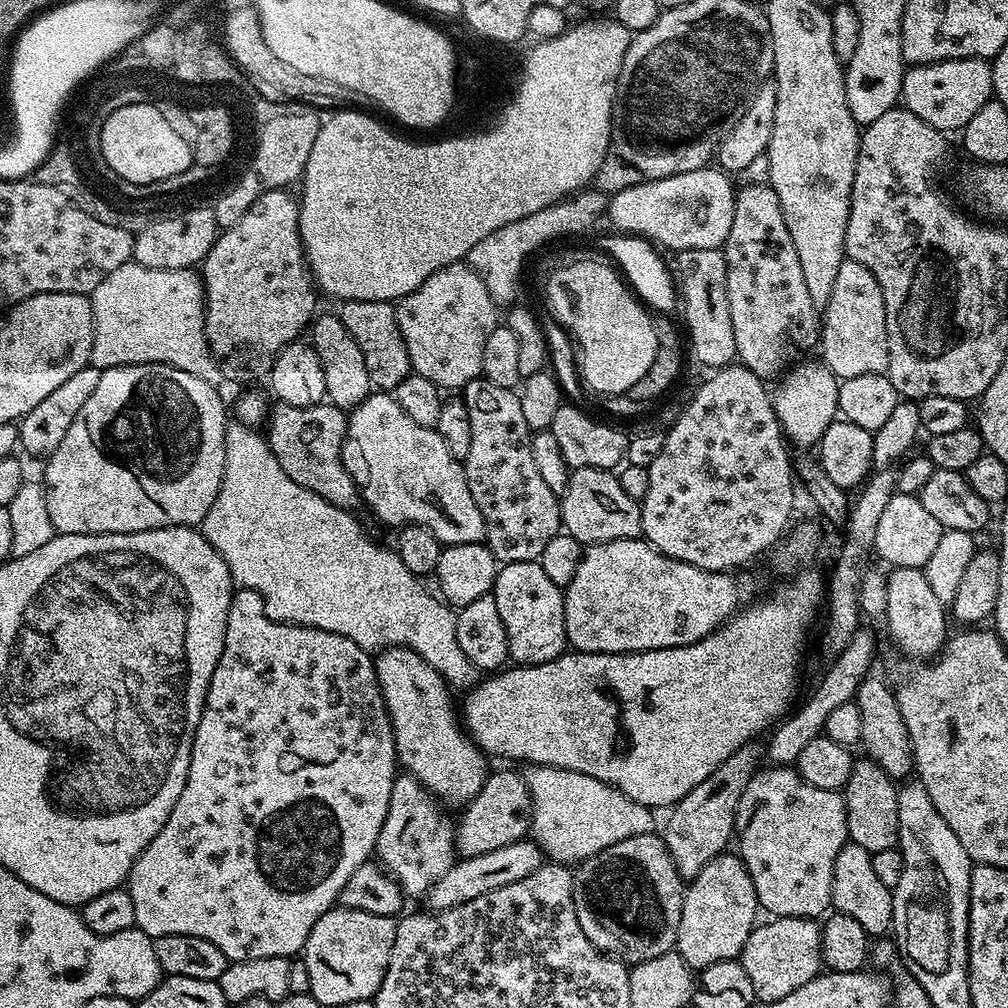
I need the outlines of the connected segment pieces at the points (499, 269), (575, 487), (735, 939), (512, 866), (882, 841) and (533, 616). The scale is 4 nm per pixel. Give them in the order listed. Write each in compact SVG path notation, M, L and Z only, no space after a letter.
M587 188L575 193L571 197L560 200L558 203L543 207L526 218L502 226L482 238L467 254L466 260L469 267L479 274L486 283L490 292L491 300L497 307L506 308L513 305L517 300L517 280L526 258L538 248L550 240L560 238L566 234L583 235L583 227L595 223L596 216L605 214L607 211L607 197L597 188Z
M582 467L571 469L568 484L564 487L560 501L560 522L563 531L573 536L582 546L601 544L602 542L639 539L641 530L640 503L636 501L621 486L619 477L609 469Z
M721 854L714 857L710 862L706 862L706 866L702 866L700 873L691 880L684 890L682 918L678 922L675 951L679 952L680 957L694 970L705 968L714 962L737 959L742 946L746 946L746 938L751 934L758 920L758 917L756 917L758 905L754 882L739 855L728 855Z
M531 838L518 842L510 842L510 846L498 846L498 850L489 850L487 854L465 856L457 859L434 886L430 886L426 897L427 907L432 912L441 912L447 908L458 906L462 902L471 902L482 894L490 894L490 890L498 890L498 886L510 886L510 882L520 882L526 874L532 874L545 863L546 857Z
M867 758L857 759L850 770L850 778L842 789L846 806L846 826L851 843L862 846L867 852L890 850L899 842L898 784L890 779L886 770Z
M527 560L503 565L497 571L490 595L494 602L498 602L498 615L501 616L502 626L506 626L508 635L508 655L517 665L554 662L564 655L569 647L564 621L564 592L558 586L554 586L554 582L550 582L550 577L542 570L539 562Z

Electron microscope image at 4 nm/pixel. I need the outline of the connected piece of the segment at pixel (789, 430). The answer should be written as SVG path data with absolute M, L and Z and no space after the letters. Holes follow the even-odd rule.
M819 359L808 360L805 364L796 362L779 377L776 392L771 393L772 405L780 419L780 427L785 437L793 445L801 444L808 450L819 445L822 434L837 419L839 406L839 388L841 381ZM812 444L812 447L810 447Z

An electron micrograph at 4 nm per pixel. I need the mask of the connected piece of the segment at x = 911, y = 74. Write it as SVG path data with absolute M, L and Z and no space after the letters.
M976 56L974 58L943 60L937 64L911 65L905 71L900 91L903 107L909 108L914 114L918 114L918 118L922 118L922 122L934 126L939 132L945 134L959 133L963 130L966 122L970 122L970 118L974 118L974 114L978 114L978 110L982 110L982 106L986 106L986 102L993 99L993 96L992 65L989 61L979 60Z

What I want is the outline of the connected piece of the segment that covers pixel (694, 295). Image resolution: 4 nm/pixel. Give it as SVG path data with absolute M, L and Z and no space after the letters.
M720 248L686 250L675 259L680 267L678 292L682 297L682 310L684 306L684 320L688 323L686 340L691 355L693 352L697 362L705 364L708 370L719 370L731 365L737 359L737 353L730 318L730 301L727 297L727 264L723 251Z

